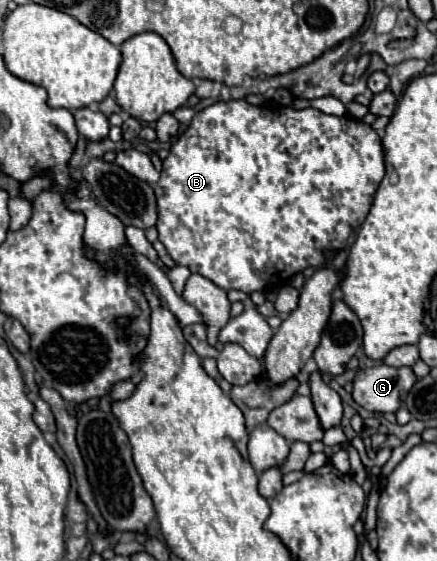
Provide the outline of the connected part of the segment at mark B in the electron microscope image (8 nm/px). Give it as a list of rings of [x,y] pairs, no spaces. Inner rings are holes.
[[[230,100],[230,102],[216,102],[204,110],[200,110],[194,118],[188,130],[172,144],[168,158],[162,162],[160,180],[154,188],[158,198],[158,240],[166,246],[170,258],[178,266],[186,266],[194,274],[202,274],[204,278],[212,280],[216,286],[224,290],[242,290],[246,294],[250,292],[264,292],[268,288],[282,288],[290,284],[290,278],[304,268],[322,266],[324,250],[344,250],[348,244],[348,238],[352,230],[356,230],[362,220],[366,218],[376,188],[384,178],[384,148],[380,142],[380,136],[376,130],[362,122],[362,120],[350,120],[350,116],[330,116],[314,108],[282,108],[282,112],[252,106],[246,100]]]

